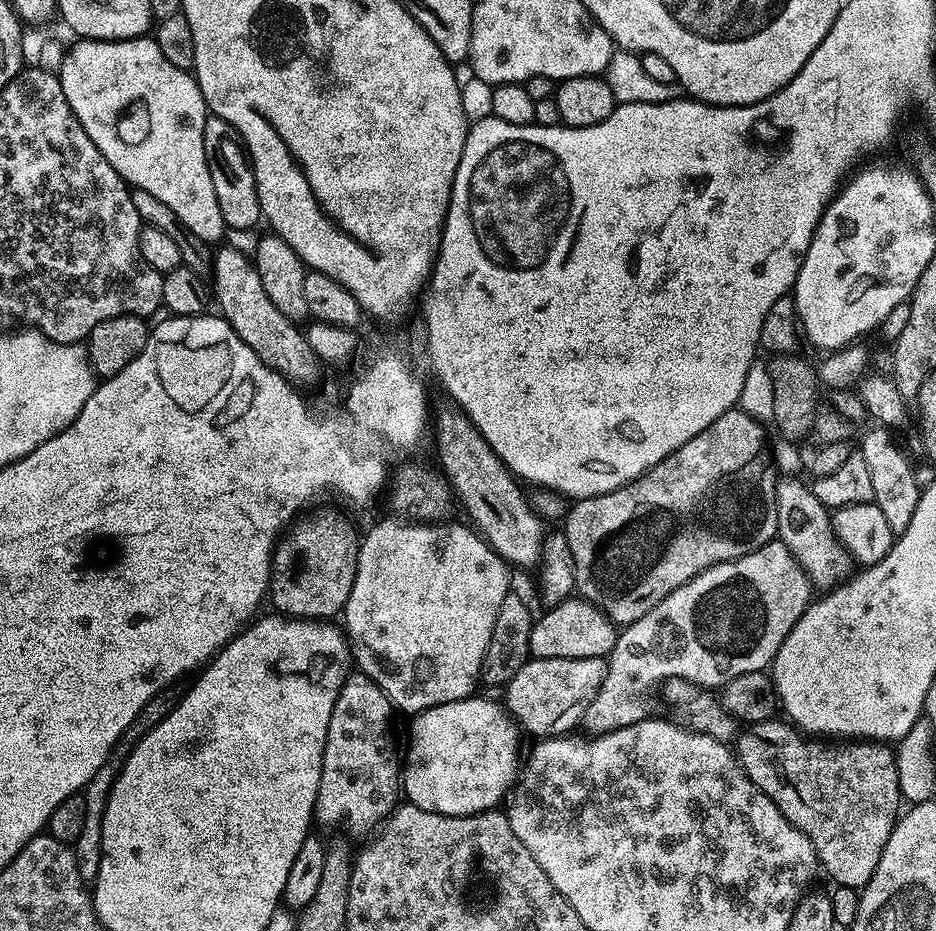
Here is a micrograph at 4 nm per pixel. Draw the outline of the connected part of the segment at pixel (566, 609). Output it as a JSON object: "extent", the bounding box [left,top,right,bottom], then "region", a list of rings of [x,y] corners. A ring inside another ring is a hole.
{"extent":[529,598,617,659],"region":[[[569,598],[555,605],[552,612],[535,617],[530,630],[529,653],[535,659],[542,658],[598,658],[608,657],[616,645],[617,625],[613,624],[600,609],[583,598]]]}

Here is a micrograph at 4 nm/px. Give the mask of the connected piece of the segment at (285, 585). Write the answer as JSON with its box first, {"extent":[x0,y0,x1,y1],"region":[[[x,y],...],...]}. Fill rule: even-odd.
{"extent":[270,520,360,622],"region":[[[320,520],[317,524],[308,524],[300,528],[288,542],[279,547],[274,558],[273,579],[270,585],[270,604],[281,616],[294,620],[328,622],[343,613],[346,602],[350,598],[350,590],[354,586],[354,578],[358,570],[358,554],[360,540],[358,532],[342,520]]]}

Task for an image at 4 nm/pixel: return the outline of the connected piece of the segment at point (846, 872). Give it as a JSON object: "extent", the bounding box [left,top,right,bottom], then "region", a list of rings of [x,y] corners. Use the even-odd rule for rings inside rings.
{"extent":[734,718,902,888],"region":[[[771,718],[749,723],[734,743],[736,758],[754,786],[767,792],[785,818],[810,838],[823,875],[825,872],[836,886],[864,888],[902,812],[896,753],[884,742],[844,742],[839,745],[841,748],[827,748],[824,745],[827,743],[805,738],[791,723],[780,720]],[[768,767],[772,767],[772,776],[776,779],[769,784]]]}

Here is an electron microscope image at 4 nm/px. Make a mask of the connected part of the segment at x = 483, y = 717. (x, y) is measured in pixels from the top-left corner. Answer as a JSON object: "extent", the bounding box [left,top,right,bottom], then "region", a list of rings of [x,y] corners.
{"extent":[402,694,522,816],"region":[[[473,694],[466,700],[446,702],[442,706],[428,708],[411,717],[412,729],[408,732],[408,752],[402,756],[402,792],[407,803],[427,812],[437,812],[447,816],[469,816],[486,812],[509,795],[516,783],[518,769],[522,764],[520,740],[516,737],[517,727],[499,703],[479,700]]]}

